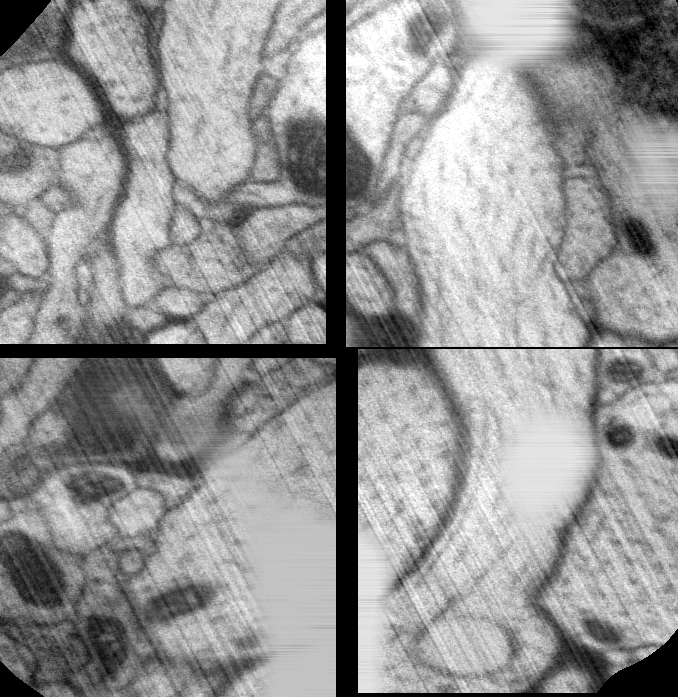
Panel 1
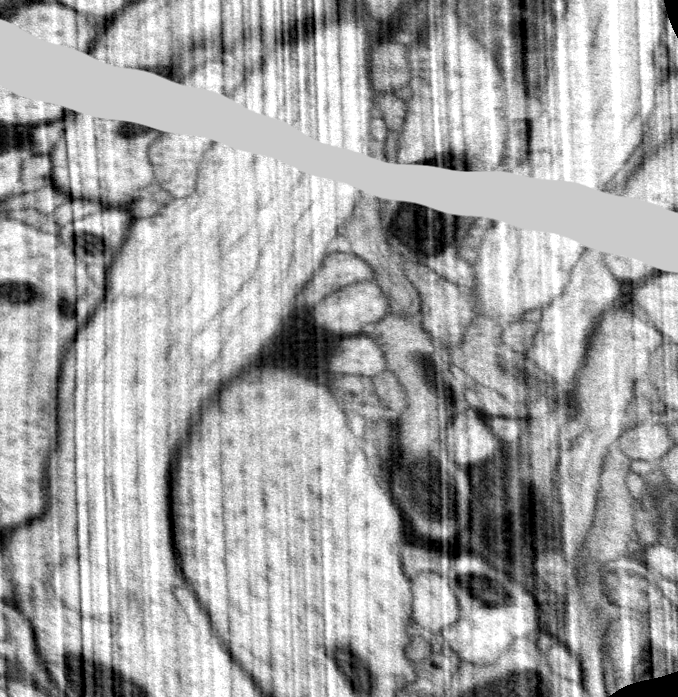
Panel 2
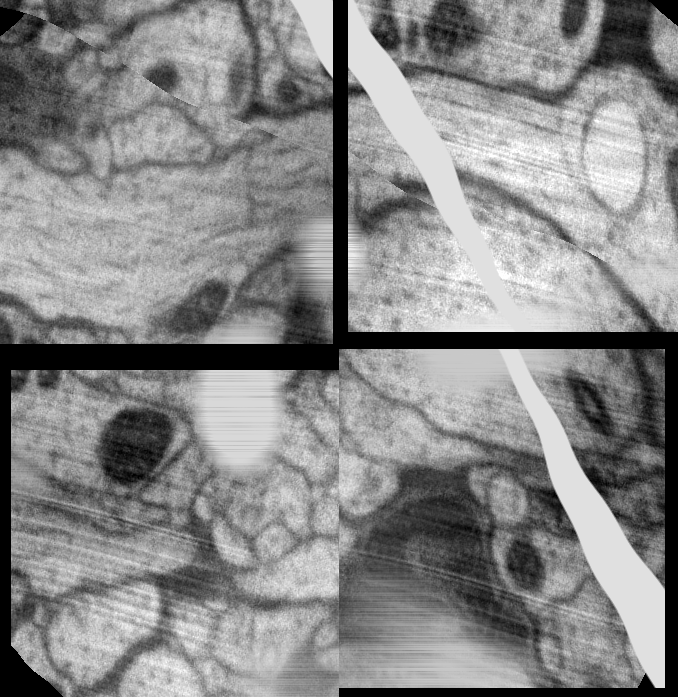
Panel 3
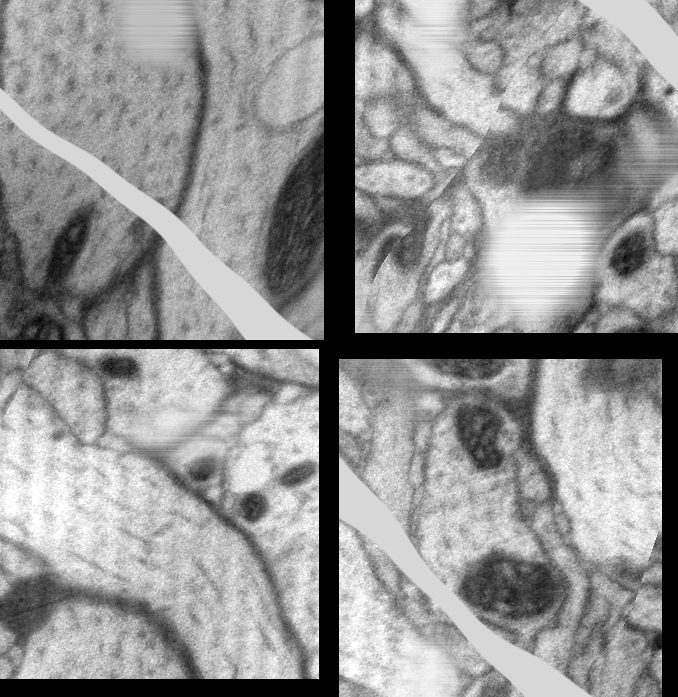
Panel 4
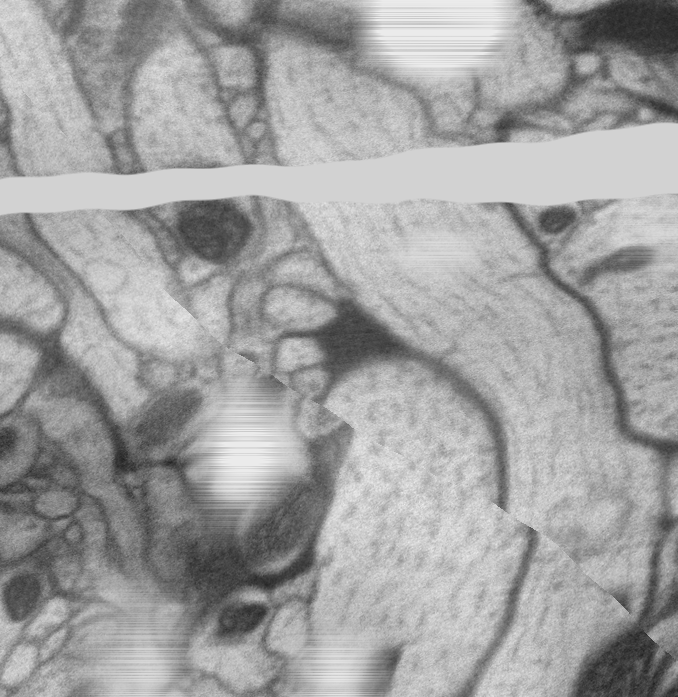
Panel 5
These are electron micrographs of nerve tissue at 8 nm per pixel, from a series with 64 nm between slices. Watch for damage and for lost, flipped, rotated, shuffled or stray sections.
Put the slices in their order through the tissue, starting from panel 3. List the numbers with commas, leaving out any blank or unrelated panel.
3, 4, 1, 2, 5

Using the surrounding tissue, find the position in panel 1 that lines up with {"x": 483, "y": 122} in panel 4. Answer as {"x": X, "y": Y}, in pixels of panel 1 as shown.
{"x": 133, "y": 274}

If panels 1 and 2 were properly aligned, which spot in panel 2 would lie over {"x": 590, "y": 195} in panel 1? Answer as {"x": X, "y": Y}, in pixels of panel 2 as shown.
{"x": 205, "y": 71}

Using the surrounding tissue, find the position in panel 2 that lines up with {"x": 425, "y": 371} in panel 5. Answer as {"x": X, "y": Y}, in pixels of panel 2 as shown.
{"x": 235, "y": 401}

